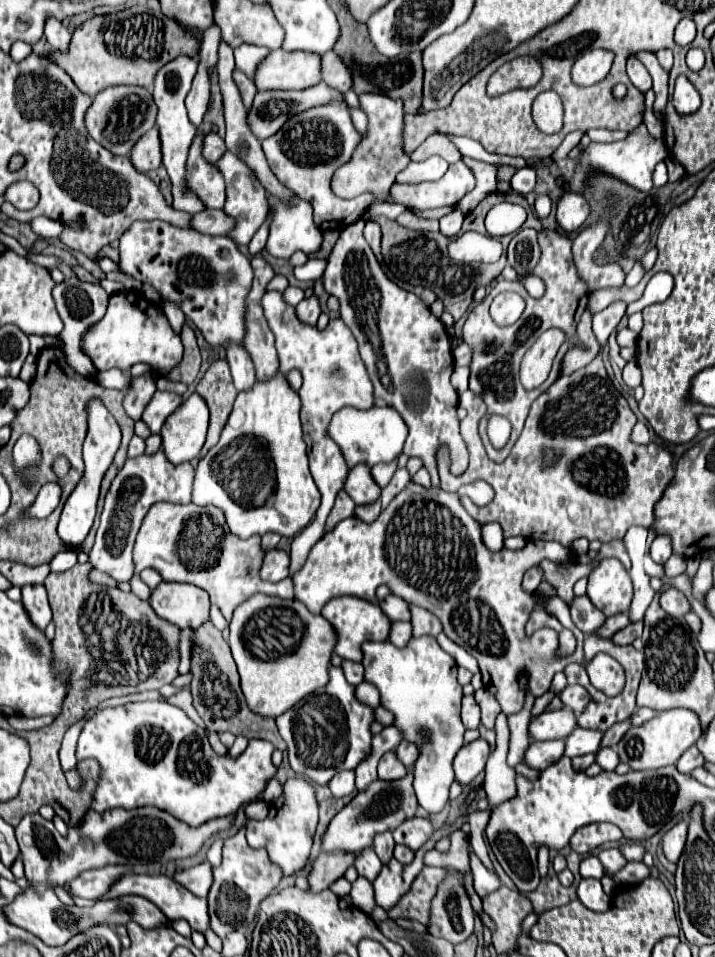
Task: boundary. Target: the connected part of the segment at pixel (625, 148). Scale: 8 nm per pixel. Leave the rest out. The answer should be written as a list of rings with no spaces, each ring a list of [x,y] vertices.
[[[645,125],[637,127],[633,133],[629,133],[625,139],[615,141],[615,143],[591,143],[583,155],[581,155],[581,167],[575,169],[575,177],[569,183],[569,191],[581,193],[585,185],[585,177],[591,169],[601,169],[611,173],[613,177],[637,187],[639,191],[649,191],[653,187],[653,171],[659,161],[667,157],[667,149],[661,139],[653,139],[653,135],[647,131]]]

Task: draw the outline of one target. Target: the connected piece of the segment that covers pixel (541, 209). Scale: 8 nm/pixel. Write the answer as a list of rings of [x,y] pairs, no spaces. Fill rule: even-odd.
[[[539,195],[537,199],[535,199],[535,211],[537,211],[537,215],[543,219],[543,217],[547,217],[549,213],[551,213],[551,197],[549,195]]]

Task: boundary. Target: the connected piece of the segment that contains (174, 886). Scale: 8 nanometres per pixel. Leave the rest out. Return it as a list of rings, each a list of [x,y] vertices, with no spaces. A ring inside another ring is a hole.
[[[125,875],[121,877],[113,887],[111,887],[111,893],[105,895],[103,899],[111,897],[121,897],[121,895],[141,895],[149,901],[153,901],[169,921],[175,921],[175,919],[185,919],[193,931],[199,931],[199,933],[205,933],[209,929],[209,909],[207,909],[207,899],[201,899],[197,895],[193,895],[189,889],[185,889],[181,883],[177,883],[173,877],[167,877],[167,875]]]

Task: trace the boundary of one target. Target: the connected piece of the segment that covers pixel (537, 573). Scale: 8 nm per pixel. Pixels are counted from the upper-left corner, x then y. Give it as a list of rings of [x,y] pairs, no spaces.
[[[531,567],[531,569],[525,571],[525,575],[523,575],[523,589],[525,589],[527,593],[533,593],[541,581],[543,581],[541,569],[539,569],[539,567]]]

